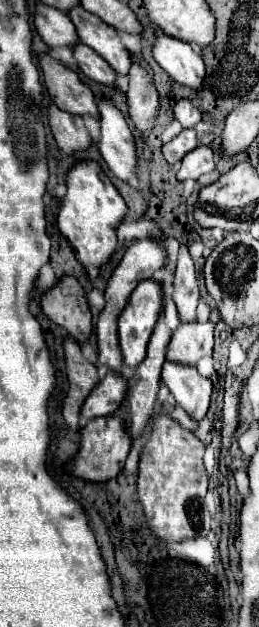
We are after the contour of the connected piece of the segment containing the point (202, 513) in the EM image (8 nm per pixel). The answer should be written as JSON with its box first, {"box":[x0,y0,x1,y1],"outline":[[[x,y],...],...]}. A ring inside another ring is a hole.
{"box":[138,417,212,543],"outline":[[[156,417],[148,443],[140,453],[140,471],[138,471],[138,501],[144,509],[146,523],[156,539],[178,543],[184,539],[206,537],[212,531],[212,515],[204,505],[204,495],[208,489],[208,473],[204,467],[204,451],[206,445],[188,429],[180,427],[176,421],[168,417]]]}

